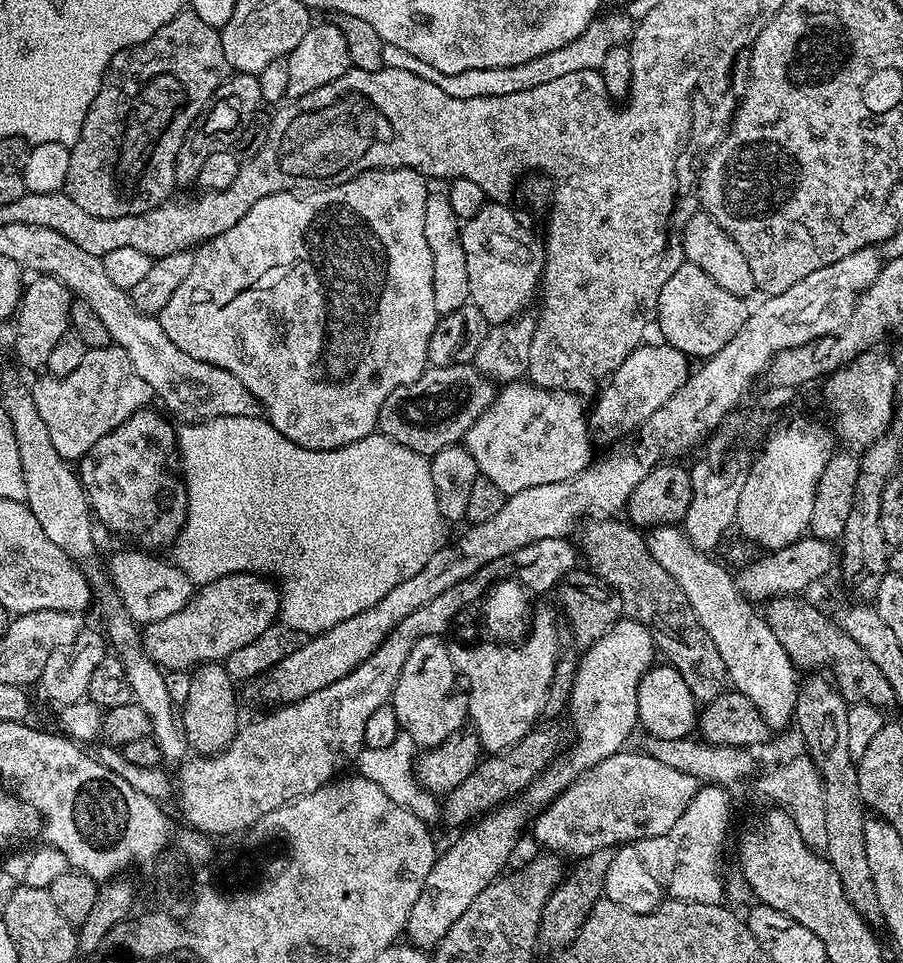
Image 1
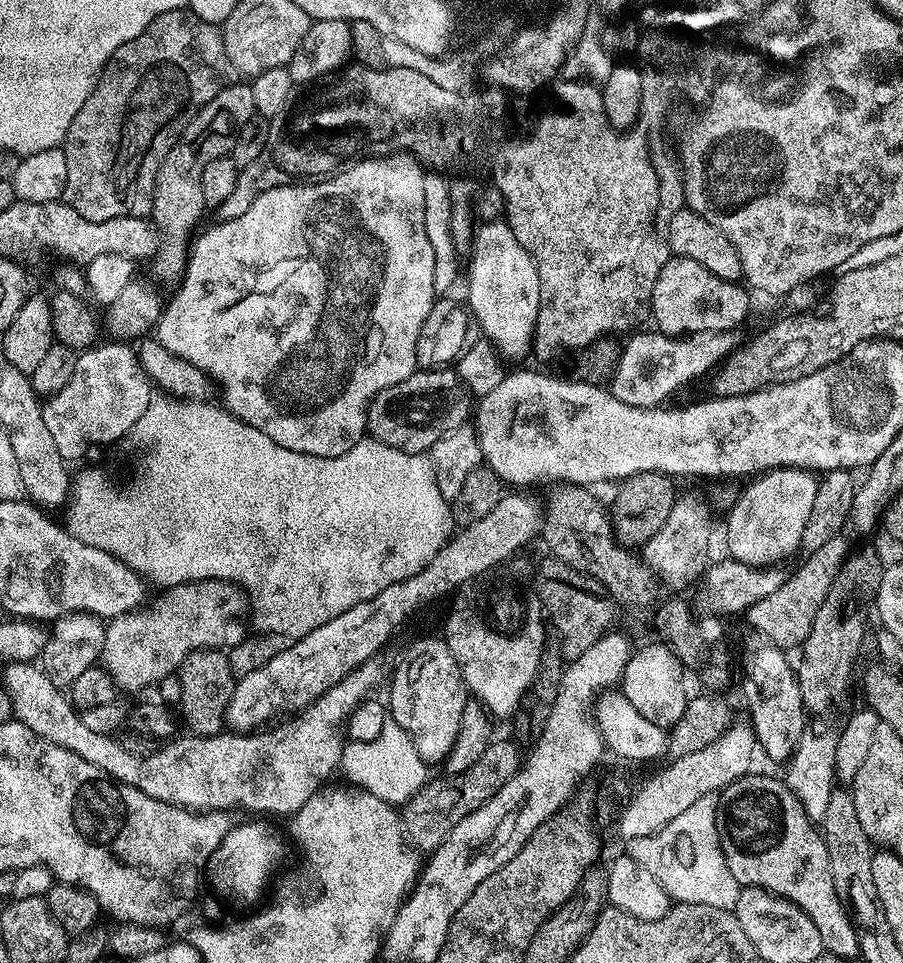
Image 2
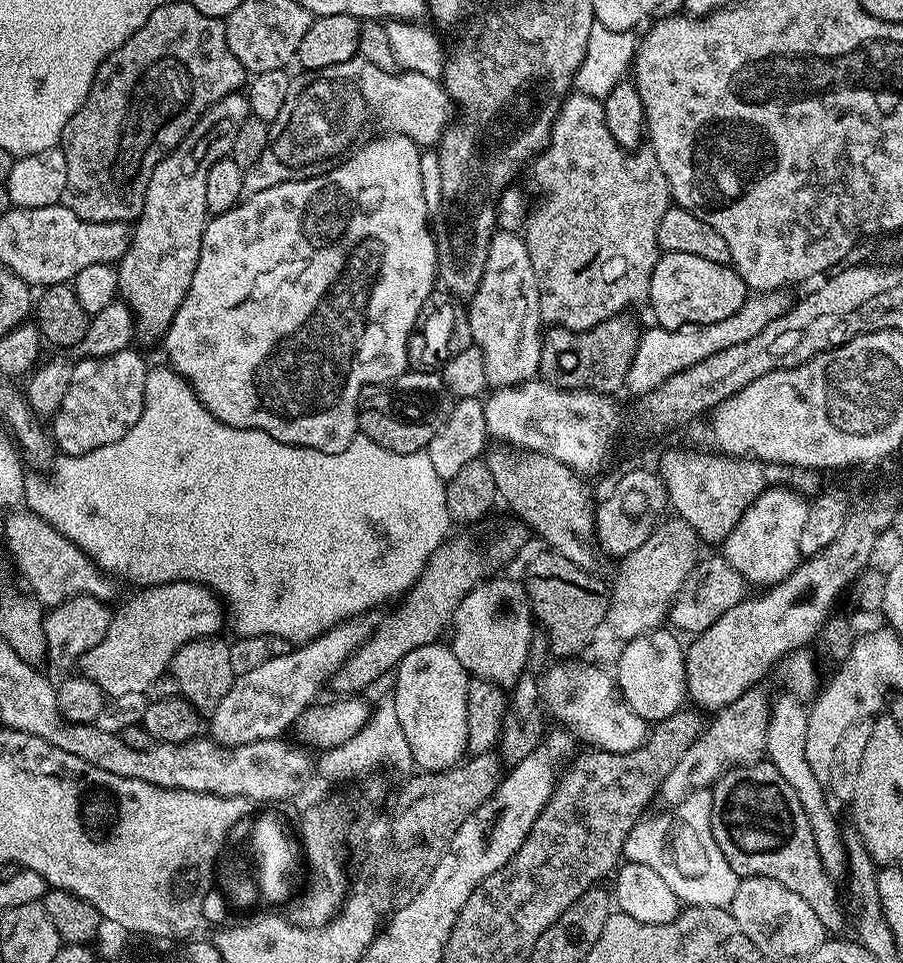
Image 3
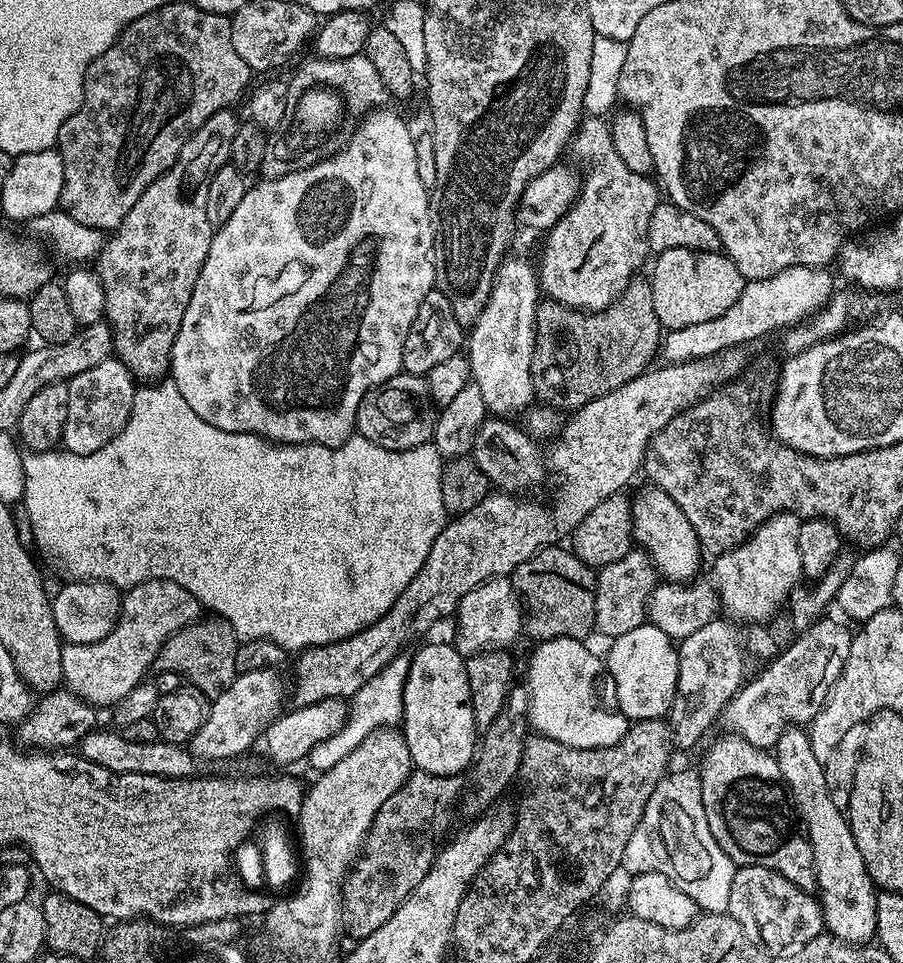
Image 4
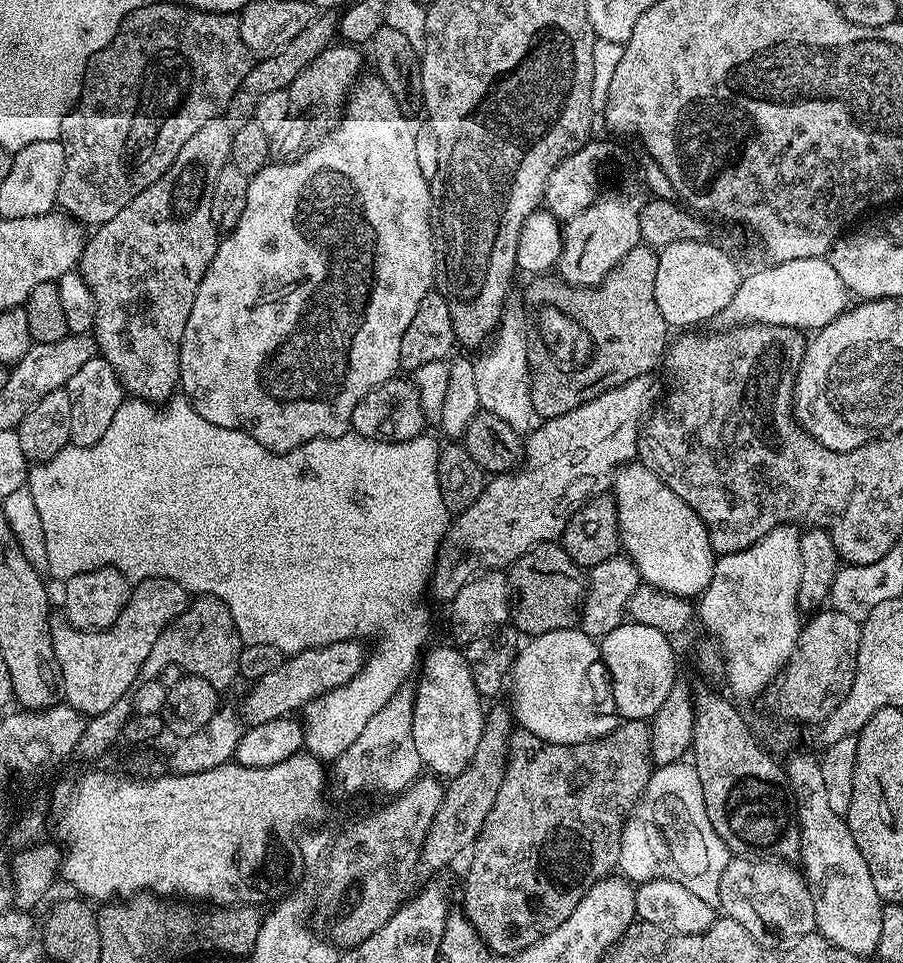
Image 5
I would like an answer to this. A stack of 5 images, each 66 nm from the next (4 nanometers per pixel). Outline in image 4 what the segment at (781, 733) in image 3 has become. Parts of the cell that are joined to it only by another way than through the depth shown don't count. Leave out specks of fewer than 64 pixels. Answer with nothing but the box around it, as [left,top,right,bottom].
[774,726,878,945]

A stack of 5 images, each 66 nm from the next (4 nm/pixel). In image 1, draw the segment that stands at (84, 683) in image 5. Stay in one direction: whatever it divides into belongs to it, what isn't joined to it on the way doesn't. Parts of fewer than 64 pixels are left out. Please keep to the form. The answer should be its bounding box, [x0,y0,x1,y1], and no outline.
[142,572,280,672]

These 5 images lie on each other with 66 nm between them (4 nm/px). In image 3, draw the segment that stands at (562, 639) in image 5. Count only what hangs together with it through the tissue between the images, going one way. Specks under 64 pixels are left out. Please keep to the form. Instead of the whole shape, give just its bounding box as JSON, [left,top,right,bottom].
[543,658,649,754]

